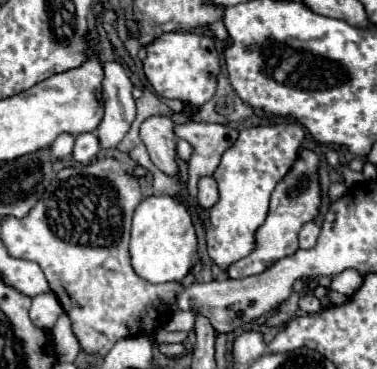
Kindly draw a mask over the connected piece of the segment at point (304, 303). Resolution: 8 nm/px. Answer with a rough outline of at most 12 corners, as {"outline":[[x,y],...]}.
{"outline":[[311,294],[301,296],[299,308],[303,312],[315,314],[321,304]]}

